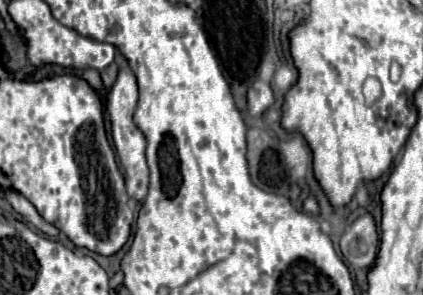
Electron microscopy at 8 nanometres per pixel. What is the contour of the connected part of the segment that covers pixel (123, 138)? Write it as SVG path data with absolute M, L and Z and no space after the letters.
M128 67L120 69L118 79L116 79L114 87L108 91L106 101L108 101L106 111L108 111L110 123L112 123L112 139L114 139L114 145L116 145L116 153L120 157L120 165L122 165L124 175L126 175L128 195L134 201L144 201L144 197L148 193L148 165L146 165L146 155L144 155L146 139L144 139L142 131L132 121L132 115L134 115L134 109L136 109L136 103L138 103L138 87L136 87L136 77Z

